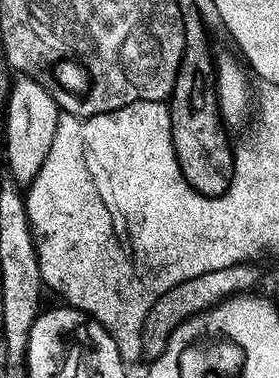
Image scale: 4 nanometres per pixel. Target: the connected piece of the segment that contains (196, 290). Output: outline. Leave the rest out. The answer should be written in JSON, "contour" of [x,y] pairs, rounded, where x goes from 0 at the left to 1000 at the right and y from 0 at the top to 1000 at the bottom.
{"contour":[[[903,693],[810,704],[806,712],[760,714],[738,725],[710,725],[710,735],[681,735],[667,746],[638,746],[638,757],[609,757],[595,778],[538,810],[538,831],[523,831],[516,854],[516,913],[509,931],[534,955],[563,952],[609,894],[609,884],[659,847],[674,847],[706,825],[735,825],[763,804],[789,804],[817,786],[849,778],[889,778],[918,751],[918,709]]]}

